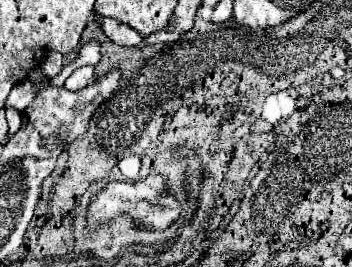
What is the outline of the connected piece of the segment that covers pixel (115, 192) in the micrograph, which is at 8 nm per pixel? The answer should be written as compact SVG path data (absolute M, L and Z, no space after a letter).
M150 173L146 181L142 183L120 183L114 181L110 183L106 189L102 189L96 197L92 197L90 203L90 227L98 227L98 223L106 223L114 217L118 217L120 213L130 213L132 219L136 219L140 225L144 227L152 227L152 229L164 229L170 223L174 223L180 215L180 201L174 199L172 191L170 191L170 183L166 177L158 175L158 173Z

